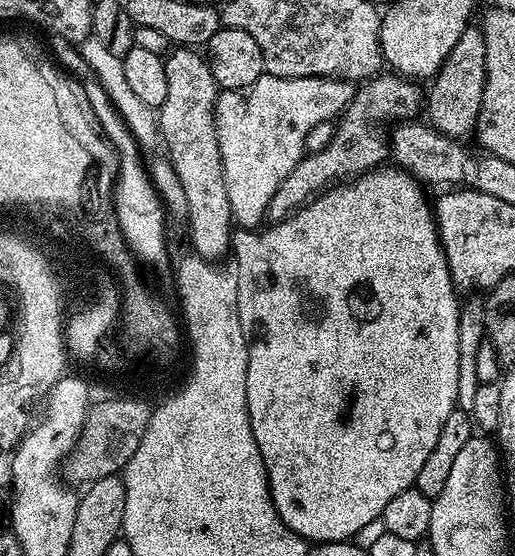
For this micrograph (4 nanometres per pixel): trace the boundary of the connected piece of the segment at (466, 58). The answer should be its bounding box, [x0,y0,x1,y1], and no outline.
[425,25,486,139]

